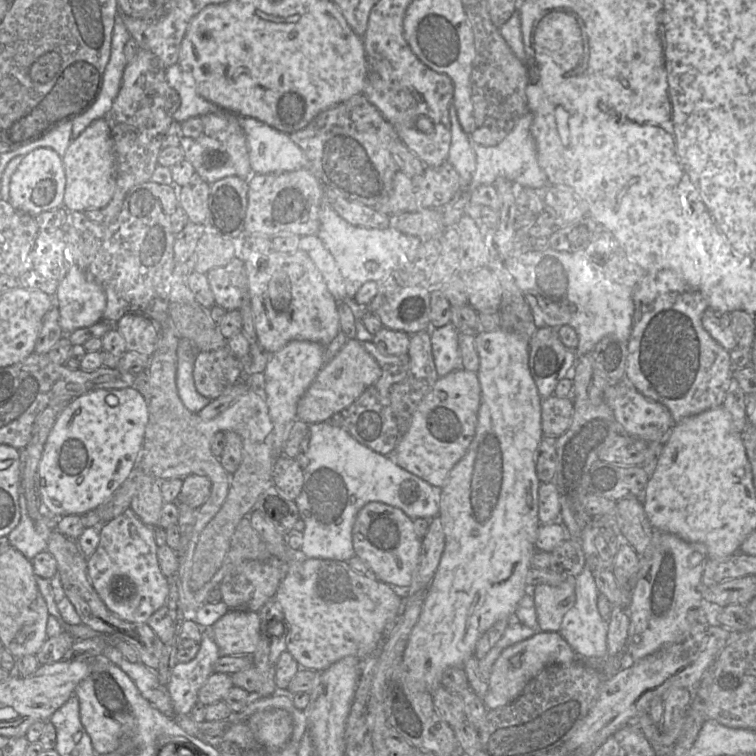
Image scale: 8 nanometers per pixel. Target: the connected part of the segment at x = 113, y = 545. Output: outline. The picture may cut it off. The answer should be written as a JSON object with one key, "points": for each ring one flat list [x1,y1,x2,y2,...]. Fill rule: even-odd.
{"points":[[131,508,125,510,122,514,115,517,110,522,104,524,100,528,99,545,94,554,87,558,88,576,92,586,94,587,102,601,105,603,106,607,120,619,132,623,146,623,148,619,152,616,152,614,154,614,158,609,166,605,166,601,169,594,169,581,160,570,157,559,157,549,158,545,154,536,154,528,149,527,148,525,143,523]]}

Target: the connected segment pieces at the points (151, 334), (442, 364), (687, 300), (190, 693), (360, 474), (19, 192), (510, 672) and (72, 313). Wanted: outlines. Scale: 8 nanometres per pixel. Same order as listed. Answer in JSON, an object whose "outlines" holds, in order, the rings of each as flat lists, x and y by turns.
{"outlines":[[[125,314,116,323,123,336,127,351,151,357,156,349,158,334,156,323,141,314]],[[451,323,430,329,432,353,439,377,463,368,458,336,459,332]],[[672,271,647,272,644,278,633,289,633,302,634,315,631,334,627,342,628,354,626,359,625,377,632,383,635,389,645,397,664,405,669,410,674,423,678,423,685,418,722,406,733,373,738,369,732,368,729,352,717,343,703,327,702,316,704,311,708,308,708,304,700,292,695,288,692,288]],[[203,629,200,649,195,658,188,663,176,663,171,669,167,689,176,714,190,714,198,703,199,689,214,673,214,664,221,655,209,629]],[[330,422,309,426,309,464,303,470,304,483,299,496,294,500,304,521,300,552,307,558,347,562,355,555,352,529,358,512,369,502,381,502,402,510,410,519,432,520,439,515,441,488,435,487,382,455,362,445,346,430]],[[38,147,23,156,11,176,9,203,32,216,63,205,66,176,62,157,52,148]],[[540,631,532,637,507,647,493,664,488,691,482,699,487,709,496,709,518,698,526,685,550,665,570,664,576,653,559,632]],[[74,264,69,268,66,276,58,283,53,305,58,307,59,325,64,335,66,335,103,320,106,294,89,270,82,269]]]}

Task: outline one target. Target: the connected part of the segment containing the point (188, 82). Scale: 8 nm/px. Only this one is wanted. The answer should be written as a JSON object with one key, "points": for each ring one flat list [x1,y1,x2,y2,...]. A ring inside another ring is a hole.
{"points":[[183,71,181,85,175,91,180,97,180,106,173,113,173,119,179,123,192,117,222,110,219,106,204,99,197,93,196,82,189,72]]}

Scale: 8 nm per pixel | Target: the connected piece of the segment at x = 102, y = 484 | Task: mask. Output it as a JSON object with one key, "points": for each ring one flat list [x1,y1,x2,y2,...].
{"points":[[134,388,99,389,75,398,58,416,38,465,39,490,50,514,82,515,103,504,137,466,149,413,142,394]]}

